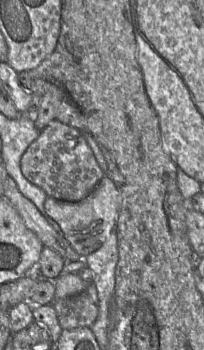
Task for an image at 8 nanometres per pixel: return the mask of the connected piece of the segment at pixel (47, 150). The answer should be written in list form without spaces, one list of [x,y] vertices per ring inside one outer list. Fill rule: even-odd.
[[[56,119],[48,123],[28,146],[21,157],[20,167],[25,178],[44,190],[47,196],[66,202],[85,199],[106,175],[84,135]]]

